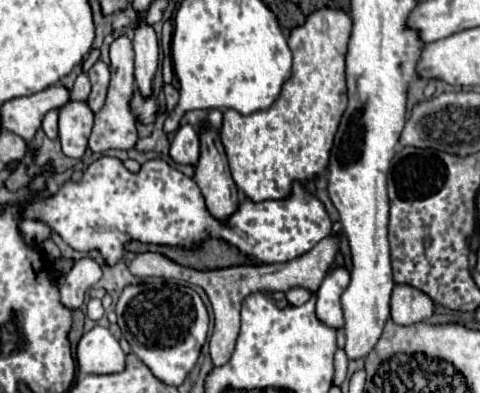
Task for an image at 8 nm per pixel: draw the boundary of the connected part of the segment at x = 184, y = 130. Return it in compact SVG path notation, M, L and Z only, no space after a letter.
M182 125L178 129L178 133L172 139L172 147L170 147L170 157L176 163L184 163L184 165L196 165L198 157L200 157L200 135L196 131L196 127L192 125Z

